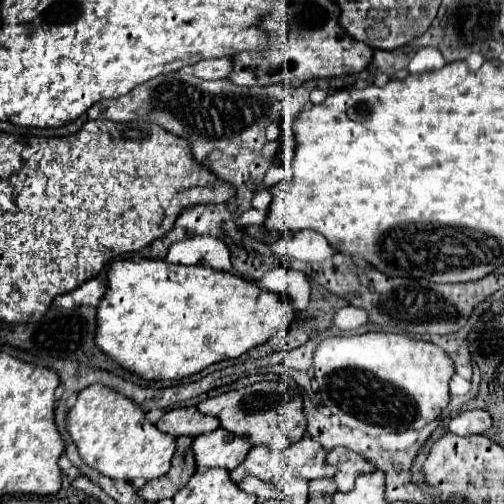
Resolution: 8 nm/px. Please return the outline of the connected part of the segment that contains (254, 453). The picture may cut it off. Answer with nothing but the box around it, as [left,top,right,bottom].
[231,447,271,483]

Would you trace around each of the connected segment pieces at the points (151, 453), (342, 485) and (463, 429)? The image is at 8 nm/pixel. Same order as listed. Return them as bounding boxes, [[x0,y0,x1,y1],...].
[[65,385,175,481],[327,447,375,491],[449,409,491,435]]

